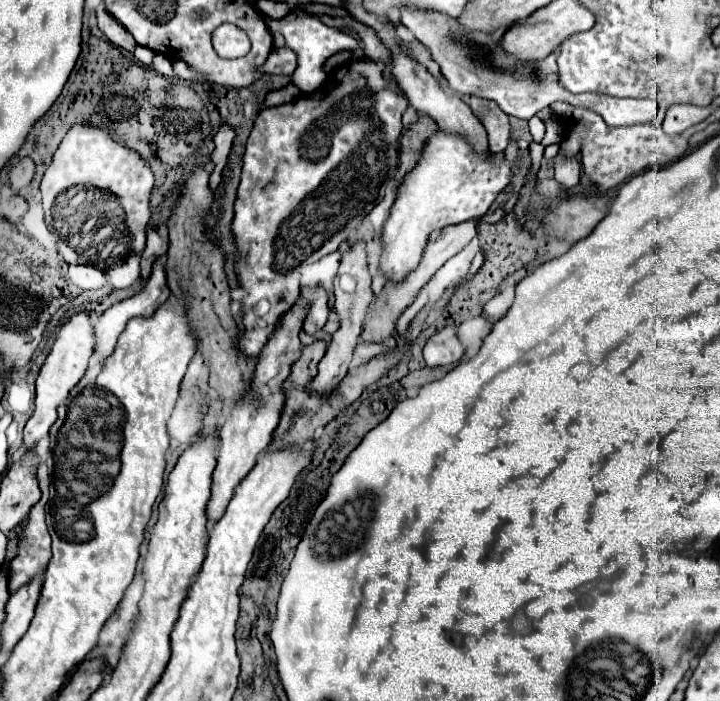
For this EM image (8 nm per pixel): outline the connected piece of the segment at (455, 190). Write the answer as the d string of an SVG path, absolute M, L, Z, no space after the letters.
M437 129L437 133L427 139L427 147L423 147L417 167L413 167L397 187L395 203L383 225L379 237L379 271L385 281L401 283L411 271L415 271L415 267L419 267L427 239L433 231L487 213L497 195L509 185L511 177L513 163L507 161L505 155L479 153L471 143L467 145L463 135L451 135Z

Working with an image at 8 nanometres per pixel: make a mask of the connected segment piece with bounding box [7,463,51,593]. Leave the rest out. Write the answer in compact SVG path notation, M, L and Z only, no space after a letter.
M45 463L39 465L37 479L39 479L43 497L31 509L29 517L19 527L15 527L11 531L11 537L19 537L19 543L17 543L17 555L15 555L15 559L9 561L9 565L7 565L7 569L9 569L9 593L15 593L19 587L27 585L35 577L43 577L43 573L47 569L47 563L51 559L51 535L49 535L47 525L45 525L45 503L49 499L49 471L47 471L47 465Z

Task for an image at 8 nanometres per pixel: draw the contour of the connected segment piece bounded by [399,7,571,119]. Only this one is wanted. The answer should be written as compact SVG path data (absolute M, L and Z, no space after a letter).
M401 7L399 21L421 41L429 51L433 61L439 63L443 77L449 87L461 95L477 95L495 101L507 115L517 119L531 119L541 109L555 101L569 101L571 93L559 85L557 53L547 55L535 63L523 63L515 59L503 47L491 39L489 33L467 31L459 27L457 19L443 15L439 11L419 11L417 7Z

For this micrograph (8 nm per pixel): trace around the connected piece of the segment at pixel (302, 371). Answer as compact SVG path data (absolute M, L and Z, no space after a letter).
M315 341L313 345L307 345L303 349L299 361L293 363L291 375L289 375L289 379L285 383L305 389L311 383L311 379L315 379L317 365L319 365L319 361L321 361L323 355L325 355L325 343L323 341Z

